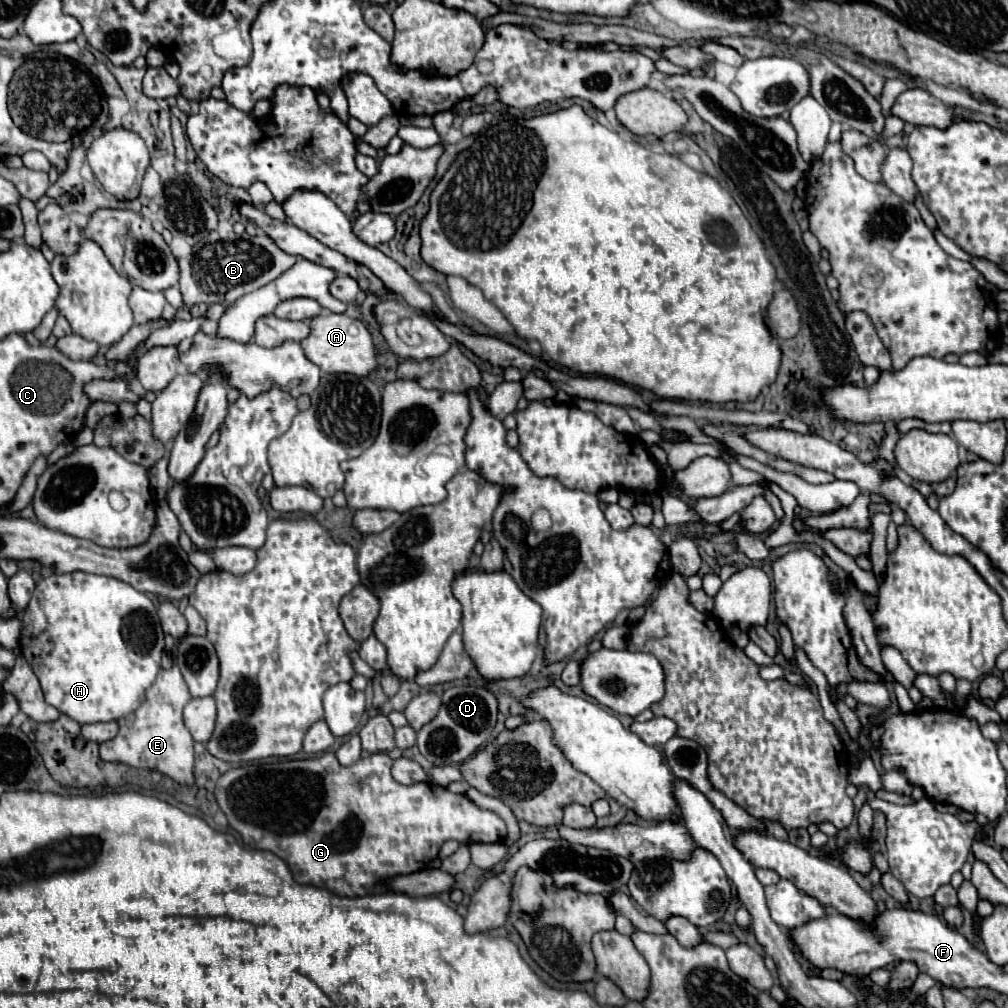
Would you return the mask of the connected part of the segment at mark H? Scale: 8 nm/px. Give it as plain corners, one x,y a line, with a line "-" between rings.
71,572
49,574
37,584
29,606
23,610
19,648
39,678
47,704
79,724
95,724
119,720
139,708
145,700
145,690
161,670
165,642
157,610
147,594
111,576

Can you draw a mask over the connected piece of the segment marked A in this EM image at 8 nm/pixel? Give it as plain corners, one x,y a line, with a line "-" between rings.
321,314
311,320
311,336
301,342
305,356
317,364
323,372
329,374
353,374
353,376
369,376
377,370
377,350
373,344
371,332
357,318
347,314

